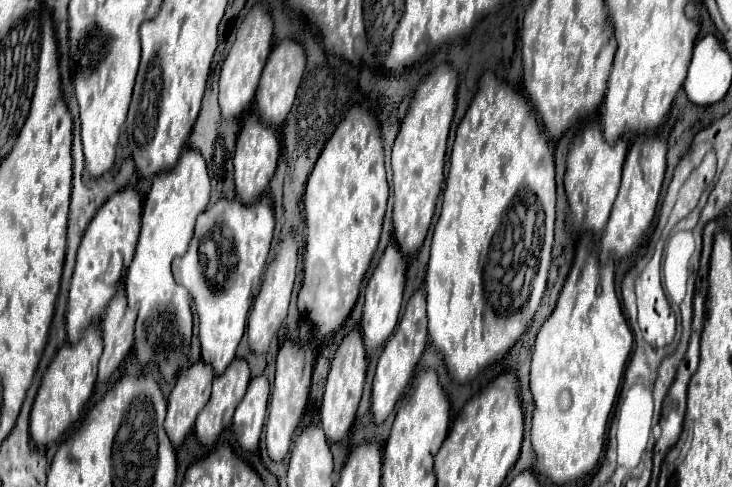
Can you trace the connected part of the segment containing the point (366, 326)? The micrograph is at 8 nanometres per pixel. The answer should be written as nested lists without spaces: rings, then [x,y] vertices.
[[[391,244],[385,248],[385,252],[365,288],[365,308],[363,308],[363,318],[361,318],[361,332],[365,336],[365,346],[369,352],[379,348],[389,338],[389,334],[395,330],[395,324],[397,324],[399,312],[401,312],[403,288],[405,288],[405,254],[395,244]]]

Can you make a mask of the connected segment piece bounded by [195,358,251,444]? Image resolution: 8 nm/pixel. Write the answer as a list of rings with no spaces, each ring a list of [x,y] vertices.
[[[235,358],[221,376],[213,378],[211,398],[195,422],[195,434],[201,444],[213,444],[221,430],[231,424],[235,406],[245,396],[249,380],[251,376],[245,358]]]

